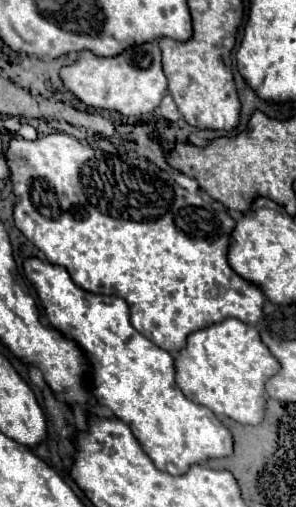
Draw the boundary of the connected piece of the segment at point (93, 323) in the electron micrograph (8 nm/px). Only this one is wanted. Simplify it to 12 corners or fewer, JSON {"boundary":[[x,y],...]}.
{"boundary":[[23,264],[51,326],[95,368],[99,404],[185,474],[233,436],[175,382],[119,296]]}

